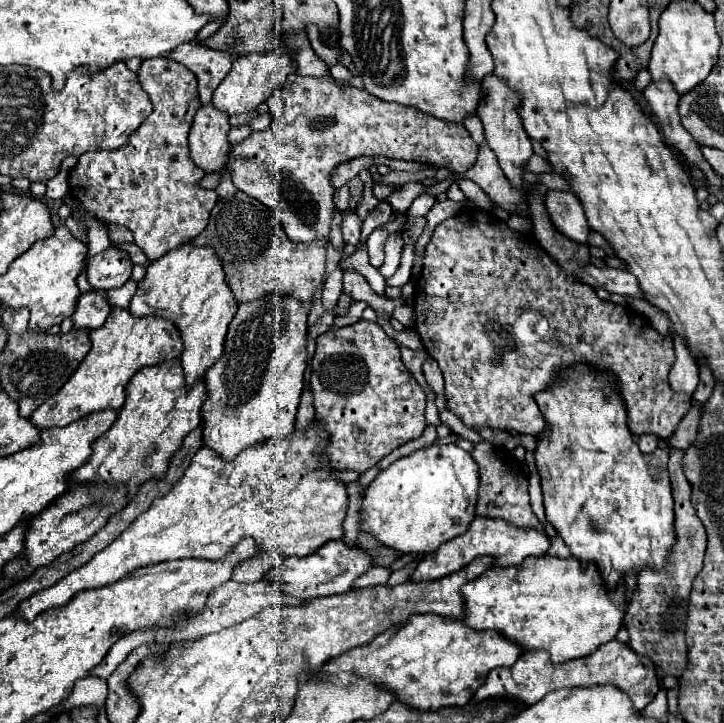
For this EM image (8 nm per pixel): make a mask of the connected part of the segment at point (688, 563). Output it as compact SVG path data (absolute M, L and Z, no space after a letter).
M670 449L668 473L672 481L672 497L674 497L674 513L676 513L674 525L678 533L674 555L670 555L668 569L662 569L662 571L644 569L638 575L638 587L632 595L628 613L624 617L624 625L630 633L630 641L628 641L630 649L642 657L652 659L660 677L672 675L676 679L680 679L684 669L688 667L688 649L686 649L686 639L684 639L688 601L690 601L692 581L702 571L702 561L704 561L704 551L706 551L706 529L692 507L692 501L690 501L692 487L684 475L682 459L684 459L682 449Z

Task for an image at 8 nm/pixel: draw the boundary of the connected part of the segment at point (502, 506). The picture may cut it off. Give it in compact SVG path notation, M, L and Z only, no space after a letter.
M482 441L474 445L472 457L478 461L478 467L480 467L480 493L478 493L476 513L480 517L504 519L516 527L532 527L538 531L546 531L532 511L530 497L528 497L528 477L520 469L520 463L514 459L514 455L510 451L502 451L494 447L488 441Z

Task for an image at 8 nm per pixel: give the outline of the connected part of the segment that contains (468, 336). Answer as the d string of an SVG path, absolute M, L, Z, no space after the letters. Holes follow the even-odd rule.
M468 209L442 221L434 229L426 247L424 267L414 295L416 331L420 333L426 353L438 361L444 373L446 409L460 417L468 429L488 427L538 437L546 429L546 419L534 397L558 383L568 367L586 363L600 373L610 373L616 379L618 393L626 403L628 429L632 435L652 433L668 439L690 409L688 395L672 393L668 385L668 371L676 359L672 335L662 337L656 329L652 329L646 317L612 301L602 301L590 285L570 277L570 273L562 273L558 265L550 263L538 245L520 235L522 233L512 231L504 221L494 219L492 213L484 209ZM466 293L478 295L466 299ZM524 311L538 311L550 323L546 339L536 345L524 345L516 341L512 333L514 321Z

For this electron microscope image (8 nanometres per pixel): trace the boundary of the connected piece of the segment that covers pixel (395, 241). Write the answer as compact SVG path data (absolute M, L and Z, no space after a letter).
M394 233L388 237L386 241L386 261L380 267L380 273L388 279L396 273L398 265L400 265L400 255L402 255L402 235Z

